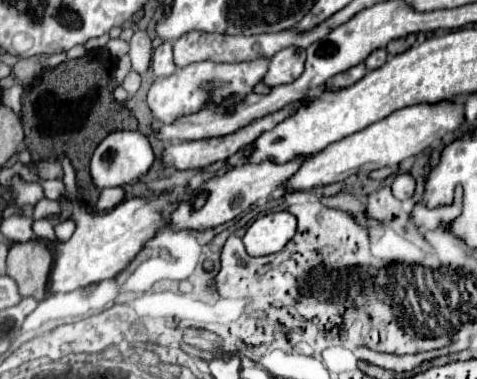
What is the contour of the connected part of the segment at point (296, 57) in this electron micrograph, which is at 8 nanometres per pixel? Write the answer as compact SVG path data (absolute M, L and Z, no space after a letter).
M297 46L283 48L283 50L279 50L279 54L275 54L269 60L269 70L263 76L263 82L269 88L293 82L295 78L299 78L303 74L303 64L305 64L303 48L297 48Z

